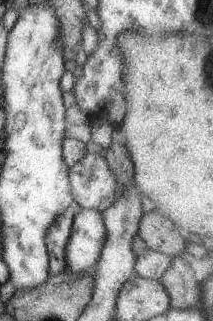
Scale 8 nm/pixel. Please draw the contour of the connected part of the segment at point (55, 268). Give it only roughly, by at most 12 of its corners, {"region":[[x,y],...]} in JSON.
{"region":[[74,213],[55,218],[45,236],[49,274],[67,274]]}

